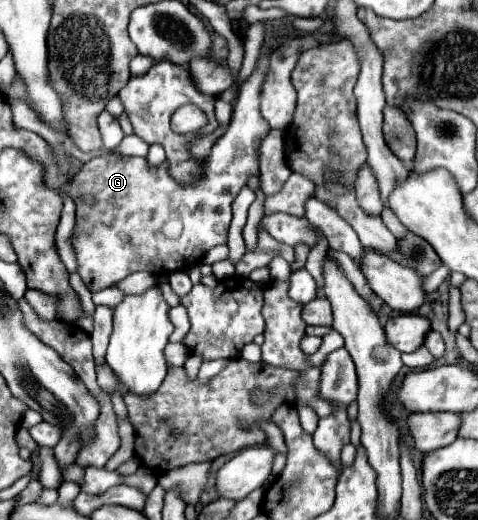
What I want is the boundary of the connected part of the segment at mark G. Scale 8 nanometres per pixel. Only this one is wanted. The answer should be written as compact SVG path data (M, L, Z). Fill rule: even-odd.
M269 43L269 47L263 49L255 71L241 85L231 115L233 121L203 161L203 181L179 185L169 175L167 163L149 169L143 157L103 155L85 163L75 175L73 185L67 185L67 193L77 203L77 221L71 233L77 273L91 293L135 271L165 275L177 269L189 269L197 265L211 247L227 243L233 217L231 203L247 185L249 175L259 175L257 147L269 133L269 125L259 113L259 87L267 75L269 51L275 47L277 43ZM87 197L95 199L91 207L87 205Z

